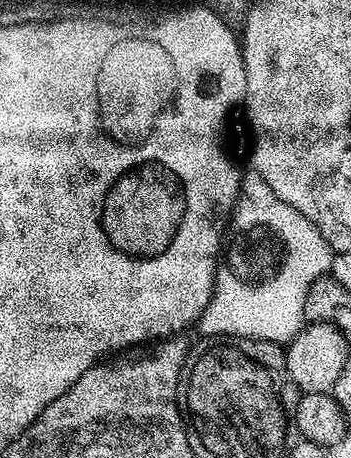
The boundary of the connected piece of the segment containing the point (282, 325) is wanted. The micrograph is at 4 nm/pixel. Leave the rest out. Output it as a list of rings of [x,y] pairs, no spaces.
[[[261,188],[254,194],[247,194],[238,197],[231,211],[225,258],[223,254],[223,261],[215,271],[212,294],[199,319],[199,327],[201,326],[202,330],[200,333],[205,336],[254,338],[288,344],[306,325],[303,300],[307,300],[307,288],[311,288],[317,278],[326,277],[330,273],[335,250],[321,235],[317,225],[307,220],[303,212],[291,208],[291,204],[279,200]]]

